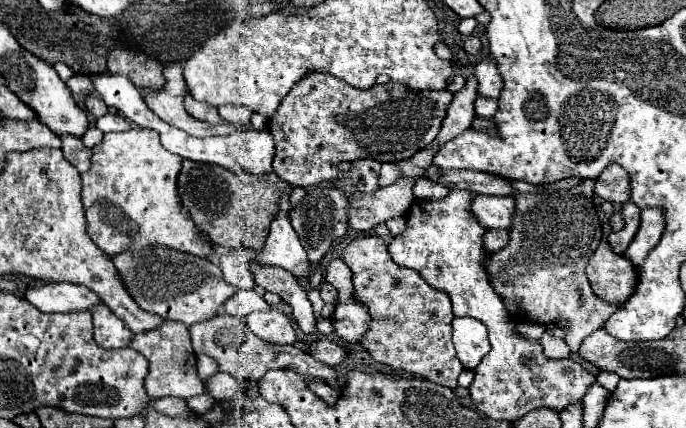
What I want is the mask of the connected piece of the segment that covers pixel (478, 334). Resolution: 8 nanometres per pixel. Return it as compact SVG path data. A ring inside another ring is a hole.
M454 318L452 328L458 360L464 364L464 368L474 370L478 362L490 352L488 328L474 318Z

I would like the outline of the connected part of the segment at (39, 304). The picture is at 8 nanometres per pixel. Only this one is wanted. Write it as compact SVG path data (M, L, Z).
M50 282L42 286L28 286L24 298L40 312L90 310L90 306L100 302L94 292L72 282Z

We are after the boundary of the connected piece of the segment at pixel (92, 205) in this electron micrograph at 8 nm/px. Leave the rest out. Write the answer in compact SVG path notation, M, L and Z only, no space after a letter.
M132 128L128 132L112 132L112 134L106 134L104 136L104 142L94 146L92 148L92 168L82 174L82 204L84 204L84 212L86 212L86 220L88 220L88 232L92 236L92 240L102 248L106 250L106 254L122 254L126 250L134 252L134 250L142 250L142 248L148 248L148 246L164 246L164 248L170 248L170 250L180 250L180 252L186 252L186 254L194 254L194 256L200 256L200 258L210 258L212 254L212 244L206 240L206 234L202 234L198 230L198 226L194 224L194 220L188 216L186 208L182 206L180 202L180 196L178 196L178 188L176 188L176 178L178 178L178 172L180 172L180 166L182 166L182 158L178 158L176 154L170 154L162 144L160 144L160 138L158 138L158 132L154 130L148 130L148 128Z

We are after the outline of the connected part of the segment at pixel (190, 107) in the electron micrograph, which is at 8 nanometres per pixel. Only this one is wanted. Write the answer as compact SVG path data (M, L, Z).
M190 94L186 96L184 106L186 106L186 110L188 110L194 118L198 118L198 120L202 120L202 122L208 122L208 124L228 124L228 122L224 122L224 120L218 116L218 110L216 110L214 106L210 106L210 104L200 104L200 102L196 102Z

